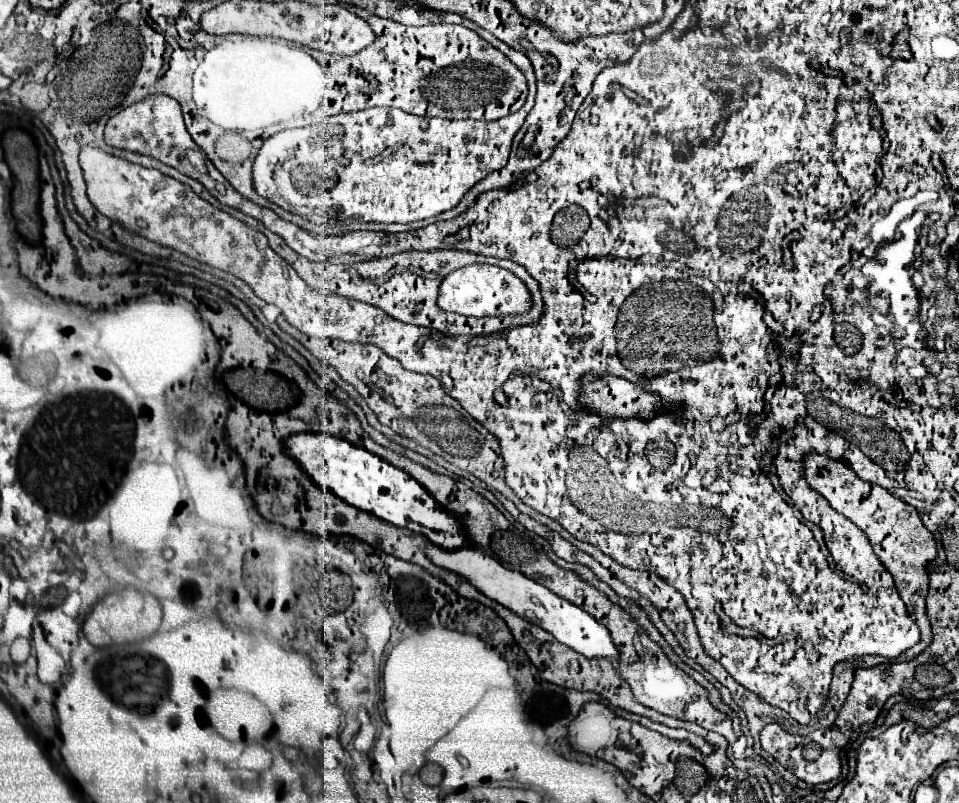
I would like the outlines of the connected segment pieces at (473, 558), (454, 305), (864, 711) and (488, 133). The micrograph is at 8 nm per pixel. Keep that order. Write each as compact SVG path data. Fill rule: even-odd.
M427 542L425 544L425 556L431 558L431 562L435 566L441 566L441 568L447 568L449 572L461 574L481 594L499 602L507 610L513 610L517 616L525 618L527 622L533 622L535 626L547 630L561 644L573 648L575 652L579 652L587 658L613 658L613 660L617 660L619 652L617 652L615 644L611 642L609 630L603 624L599 624L591 614L587 614L585 610L581 610L579 606L567 602L567 600L559 598L557 594L553 594L551 590L547 590L539 582L523 576L521 572L501 566L489 554L483 554L481 550L477 550L473 546L463 546L461 550L445 550L437 544Z
M473 264L459 268L443 278L441 294L437 296L437 306L441 306L441 310L445 312L463 316L523 314L531 308L531 294L513 272L491 264Z
M861 668L855 670L851 692L837 716L835 728L841 732L853 732L853 728L849 728L847 722L873 722L881 712L885 700L893 694L901 694L901 690L893 692L893 684L881 684L881 680L879 684L861 684Z
M367 108L367 110L359 110L359 112L349 112L349 114L337 114L327 118L321 124L311 124L299 130L283 130L275 136L271 136L269 140L263 142L263 146L259 148L255 160L253 160L253 186L255 192L263 198L267 198L269 202L281 206L283 210L297 214L305 220L323 224L323 222L333 222L333 214L341 214L341 224L347 224L351 218L353 220L363 220L363 222L415 222L415 220L423 220L429 216L437 216L445 210L451 210L453 206L459 204L459 200L463 198L463 194L477 184L479 180L483 180L487 174L501 170L507 162L507 156L510 155L511 145L514 136L507 134L507 116L499 120L449 120L437 117L413 116L407 112L401 112L397 108ZM333 198L341 198L341 210L337 210L337 202L333 202Z

